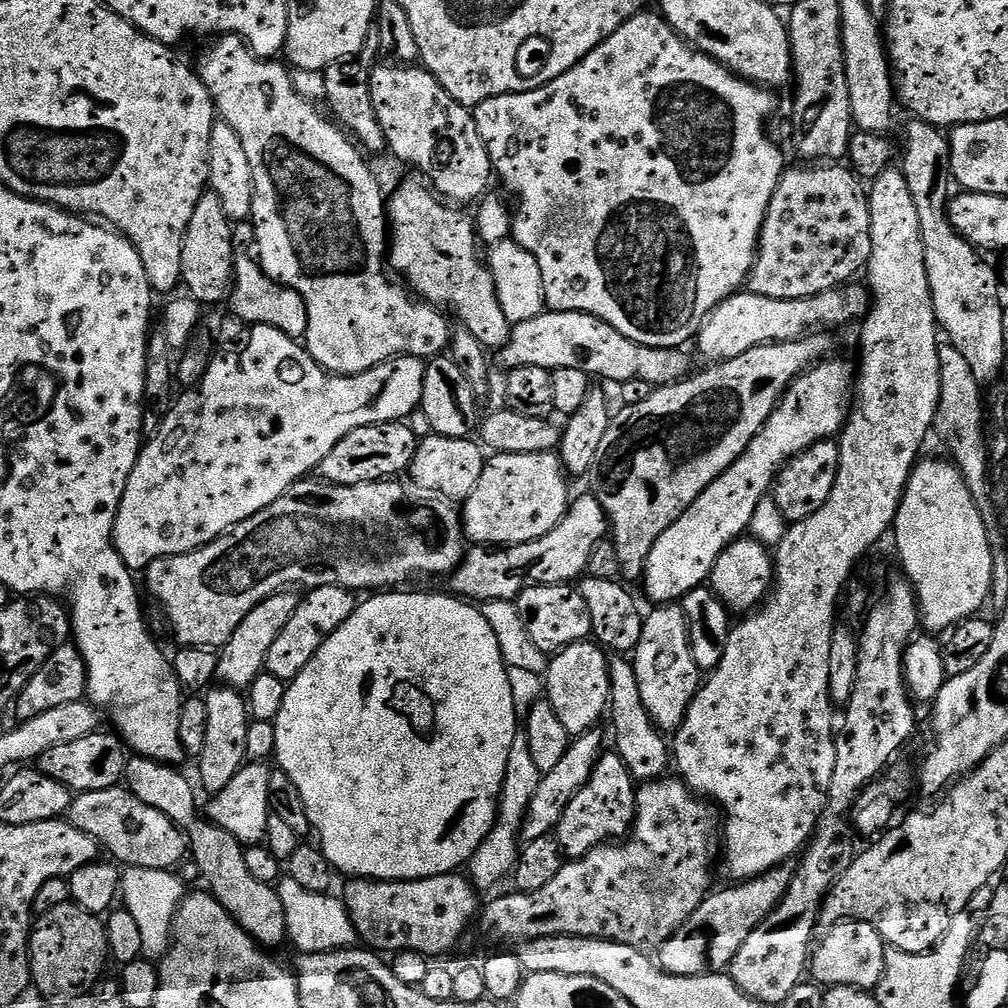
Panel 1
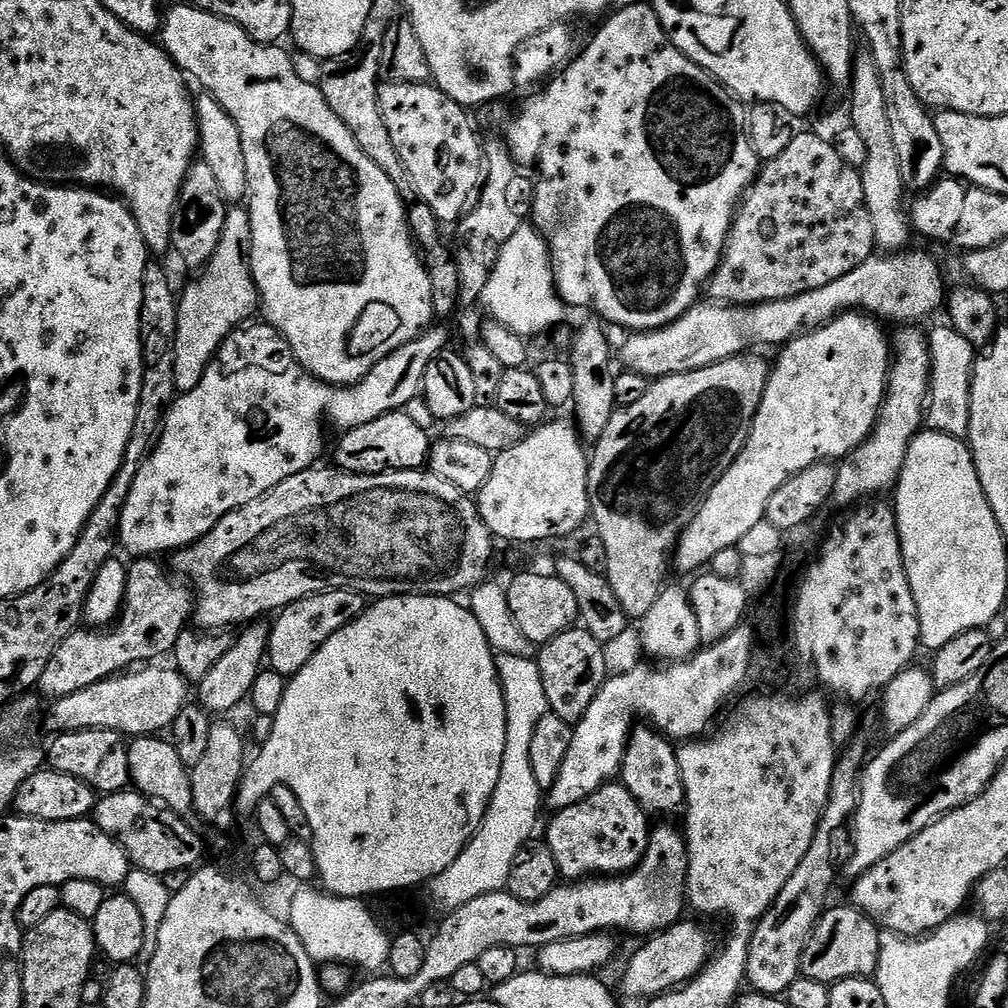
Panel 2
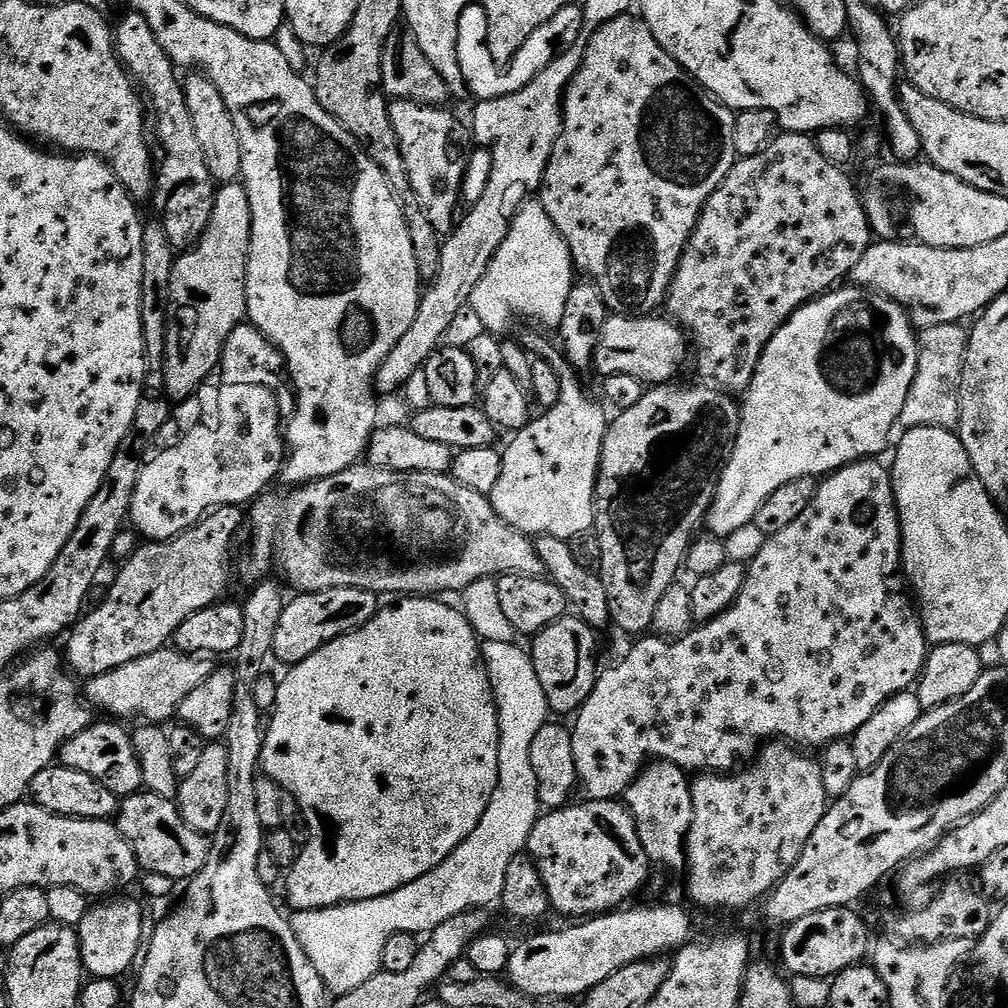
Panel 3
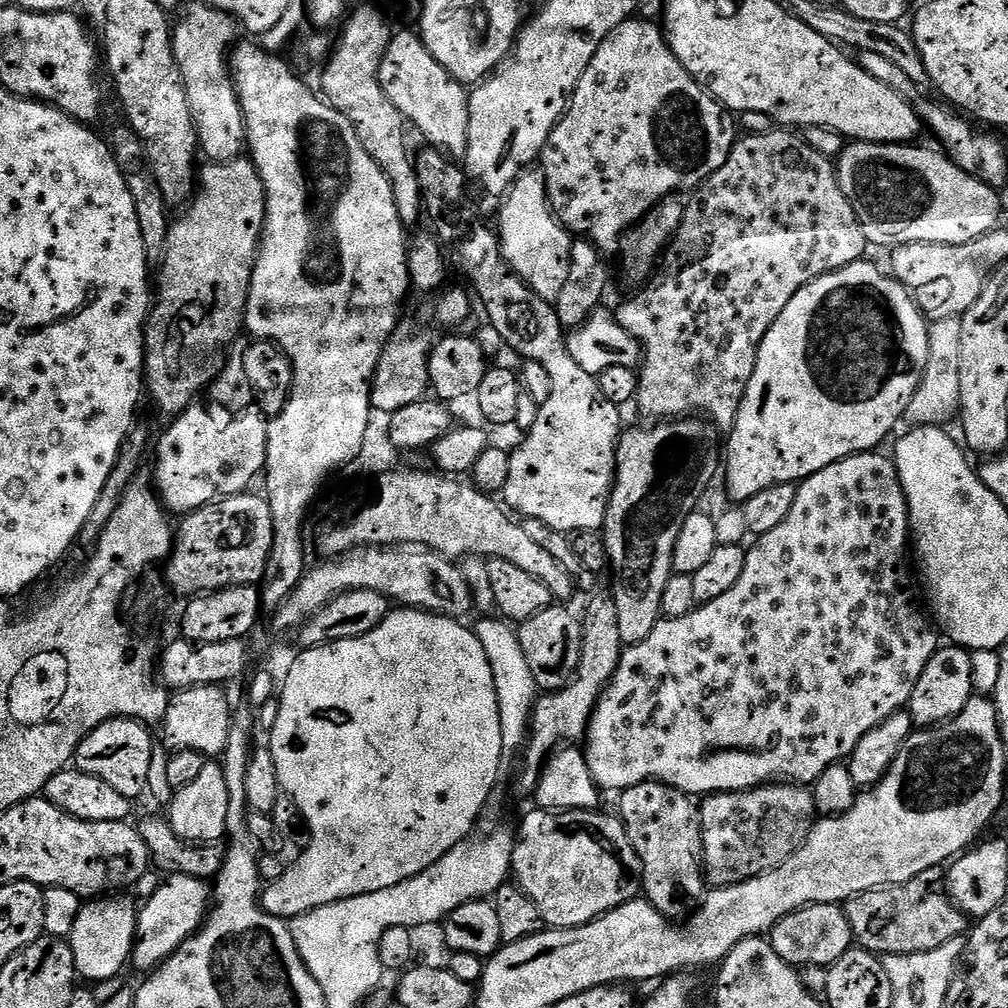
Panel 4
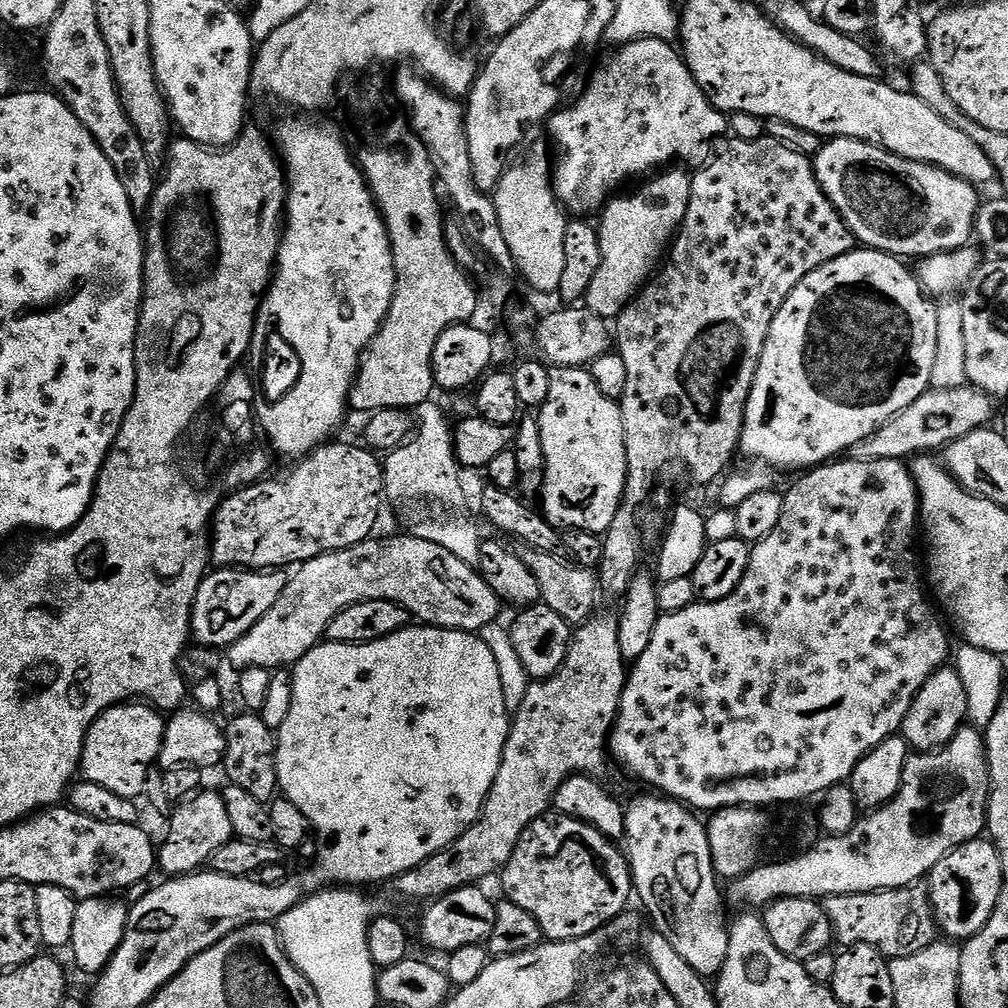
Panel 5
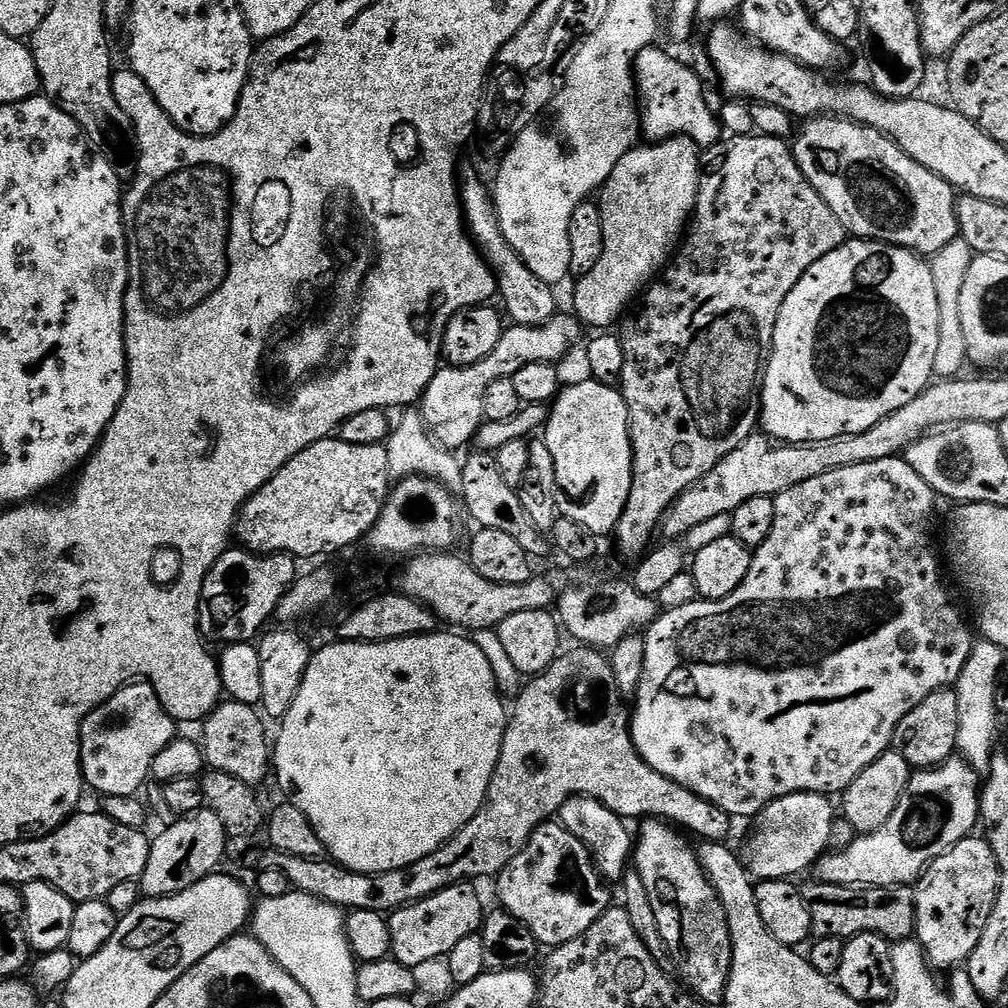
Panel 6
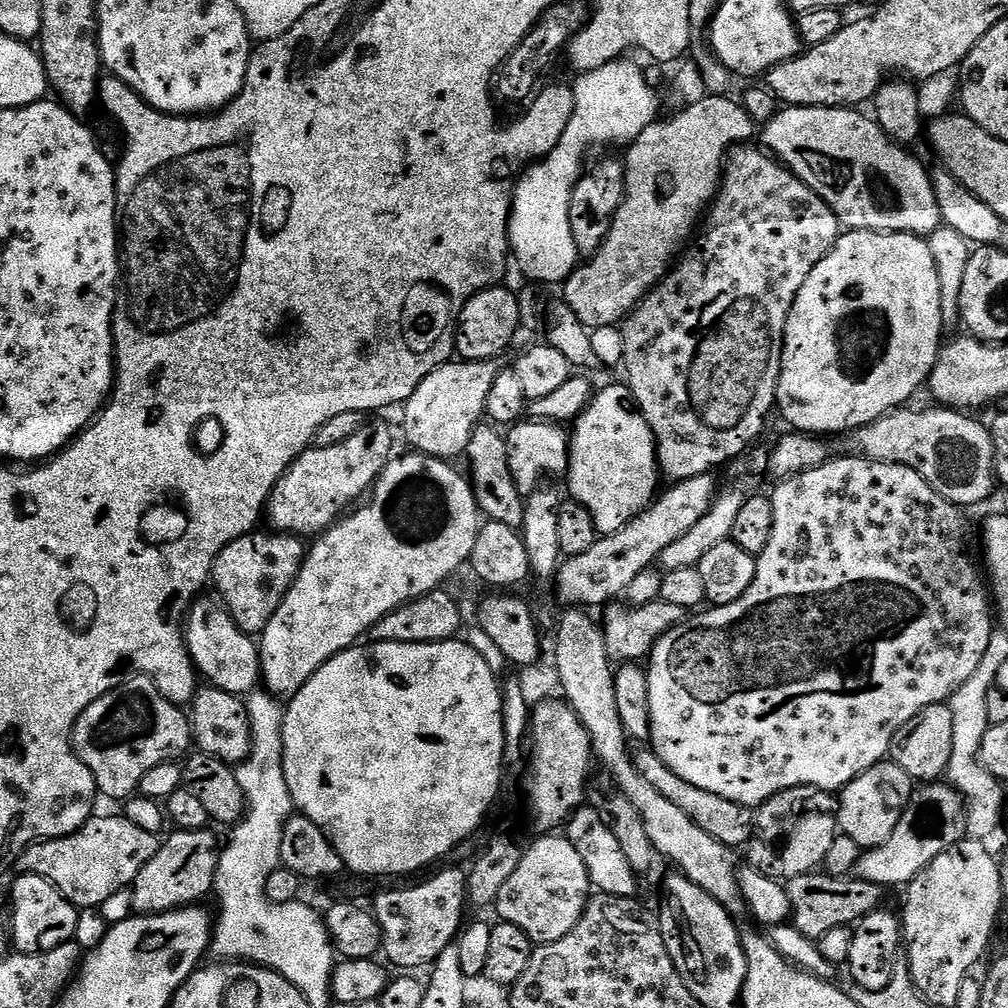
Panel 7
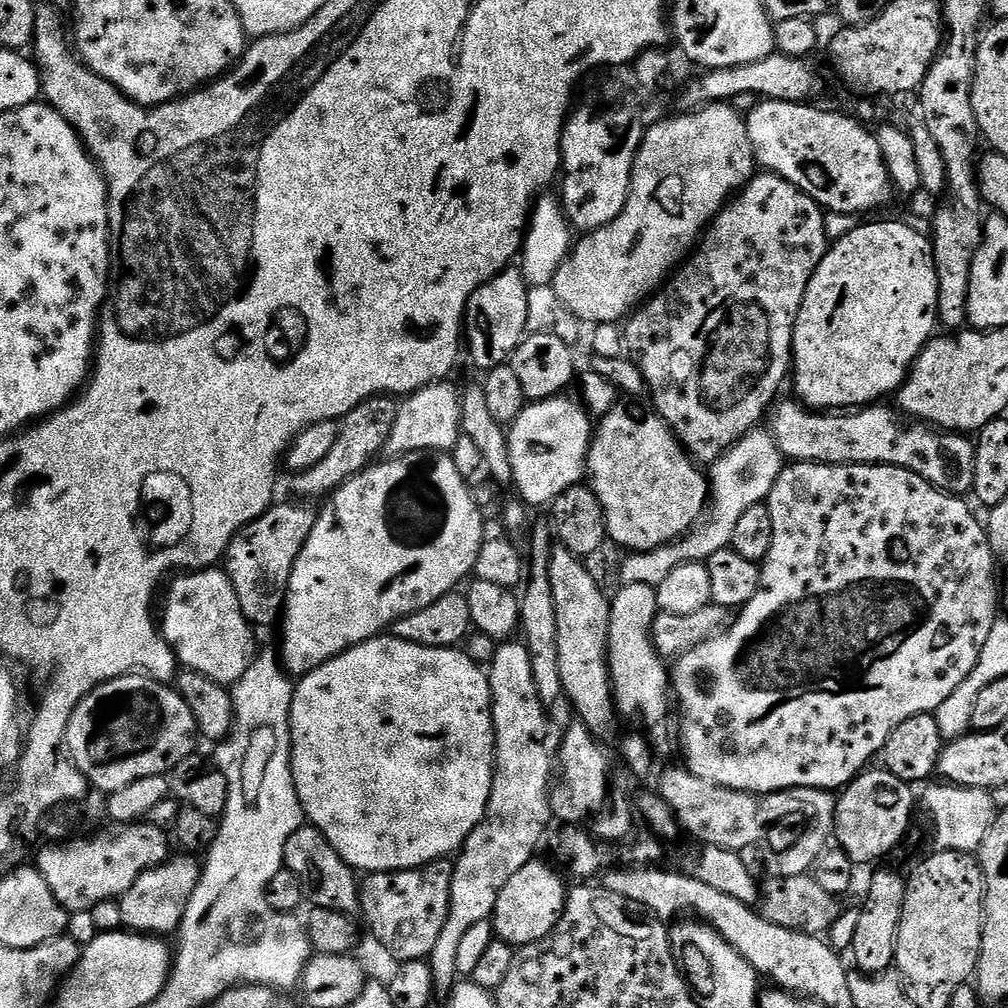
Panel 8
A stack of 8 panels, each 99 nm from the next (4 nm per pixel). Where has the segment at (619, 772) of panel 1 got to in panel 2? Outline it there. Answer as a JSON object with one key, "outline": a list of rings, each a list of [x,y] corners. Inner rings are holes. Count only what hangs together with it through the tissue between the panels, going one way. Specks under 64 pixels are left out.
{"outline":[[[620,782],[603,784],[597,792],[590,794],[590,798],[555,813],[551,818],[553,820],[548,824],[546,842],[554,854],[554,862],[558,866],[560,876],[568,882],[625,875],[639,866],[648,849],[650,817],[642,810],[634,794],[630,794],[630,790],[626,790]]]}

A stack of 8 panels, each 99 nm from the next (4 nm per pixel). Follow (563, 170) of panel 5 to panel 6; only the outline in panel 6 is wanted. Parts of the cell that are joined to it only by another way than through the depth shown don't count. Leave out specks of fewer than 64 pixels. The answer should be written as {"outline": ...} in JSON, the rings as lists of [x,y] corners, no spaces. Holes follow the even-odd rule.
{"outline":[[[660,46],[644,48],[636,59],[634,88],[642,109],[642,136],[645,141],[659,142],[671,136],[686,136],[701,150],[711,149],[712,145],[720,143],[721,121],[704,101],[705,85],[687,63],[675,60]]]}

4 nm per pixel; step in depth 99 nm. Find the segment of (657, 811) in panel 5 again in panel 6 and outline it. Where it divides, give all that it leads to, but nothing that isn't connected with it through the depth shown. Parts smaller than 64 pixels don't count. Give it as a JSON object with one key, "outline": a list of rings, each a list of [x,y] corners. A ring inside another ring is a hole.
{"outline":[[[655,818],[645,819],[640,826],[640,837],[634,840],[634,871],[642,878],[646,894],[650,894],[650,906],[654,909],[654,918],[658,918],[658,930],[664,939],[667,955],[670,960],[672,956],[680,971],[679,979],[697,1000],[705,1006],[723,1005],[732,969],[732,939],[730,926],[726,922],[726,910],[722,910],[722,902],[702,870],[697,849],[688,845],[687,835],[681,834],[673,825]]]}

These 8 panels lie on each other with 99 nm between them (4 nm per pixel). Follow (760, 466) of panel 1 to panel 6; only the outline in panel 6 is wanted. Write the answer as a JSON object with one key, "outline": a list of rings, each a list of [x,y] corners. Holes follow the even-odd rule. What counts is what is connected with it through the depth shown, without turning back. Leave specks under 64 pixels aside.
{"outline":[[[849,239],[838,250],[826,254],[786,294],[786,302],[782,302],[782,310],[778,314],[778,322],[774,326],[774,342],[772,352],[768,356],[768,367],[764,370],[764,386],[760,390],[760,422],[763,435],[776,442],[785,444],[814,444],[826,442],[839,436],[862,434],[870,430],[882,418],[894,414],[894,410],[902,410],[906,402],[914,402],[918,394],[934,380],[934,357],[938,354],[938,298],[934,295],[934,274],[932,265],[925,257],[910,251],[909,248],[896,248],[892,244],[882,244],[874,240]]]}

